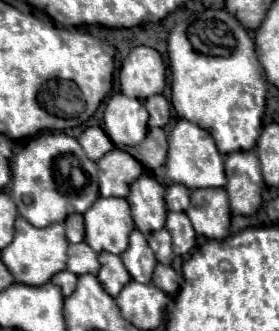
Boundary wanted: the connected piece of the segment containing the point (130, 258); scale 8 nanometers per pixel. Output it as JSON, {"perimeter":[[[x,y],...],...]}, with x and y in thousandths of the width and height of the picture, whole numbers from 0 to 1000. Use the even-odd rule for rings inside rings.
{"perimeter":[[[491,695],[470,701],[462,749],[434,767],[434,785],[477,846],[513,852],[513,858],[541,852],[541,828],[563,798],[563,779],[505,701],[491,701]]]}

